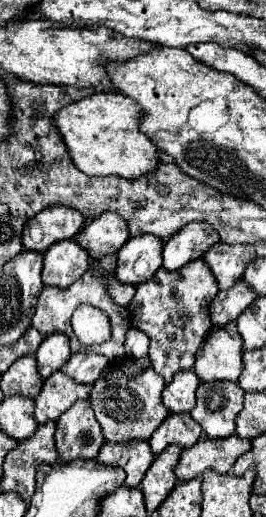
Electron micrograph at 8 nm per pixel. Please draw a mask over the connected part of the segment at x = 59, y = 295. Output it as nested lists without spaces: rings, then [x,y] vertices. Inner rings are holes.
[[[91,259],[91,261],[89,261],[89,269],[87,269],[87,271],[81,275],[81,279],[77,279],[73,285],[69,285],[69,287],[65,287],[65,289],[61,289],[61,287],[51,287],[51,285],[43,287],[43,291],[41,291],[39,299],[37,299],[37,309],[35,309],[35,315],[33,315],[33,327],[35,327],[41,335],[45,335],[45,337],[51,335],[51,333],[55,333],[55,331],[65,333],[65,335],[69,337],[69,341],[71,341],[71,353],[77,353],[77,351],[83,351],[83,353],[101,353],[101,355],[105,355],[109,361],[115,361],[115,359],[123,359],[123,357],[125,357],[123,345],[125,345],[125,335],[127,335],[127,331],[131,329],[131,321],[129,321],[129,311],[127,311],[127,307],[121,307],[121,305],[117,305],[117,303],[111,299],[109,289],[107,289],[107,279],[101,275],[101,271],[97,269],[95,261]],[[83,303],[93,305],[93,307],[97,307],[97,309],[101,309],[101,311],[105,311],[105,313],[109,315],[113,331],[111,331],[111,339],[109,339],[107,343],[103,343],[103,345],[93,345],[93,347],[73,345],[71,315],[73,315],[73,311],[77,309],[77,305],[83,305]]]

